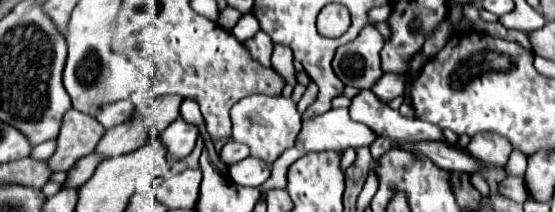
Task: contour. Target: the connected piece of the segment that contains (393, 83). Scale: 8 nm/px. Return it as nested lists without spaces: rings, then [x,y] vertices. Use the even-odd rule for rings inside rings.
[[[385,73],[373,87],[371,91],[379,97],[379,101],[389,103],[391,99],[403,95],[403,85],[405,85],[407,77],[405,75],[395,75],[395,73]]]

